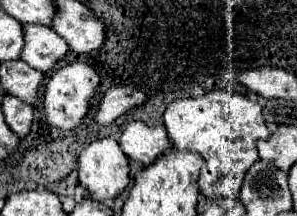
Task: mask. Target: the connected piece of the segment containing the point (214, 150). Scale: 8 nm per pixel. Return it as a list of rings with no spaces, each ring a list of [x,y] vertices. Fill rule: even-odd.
[[[210,91],[196,99],[176,99],[166,107],[164,125],[166,125],[168,139],[172,141],[174,149],[198,153],[206,161],[206,167],[200,173],[200,193],[208,199],[220,199],[220,197],[238,199],[244,175],[252,167],[252,163],[258,159],[256,141],[268,139],[268,135],[270,135],[268,127],[264,125],[262,107],[258,103],[248,101],[248,97],[244,97],[236,91]]]

